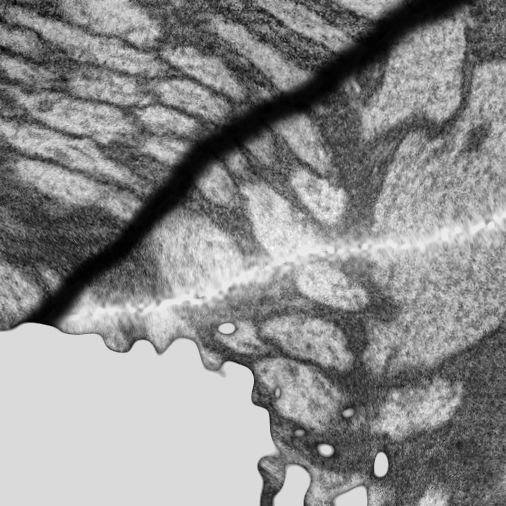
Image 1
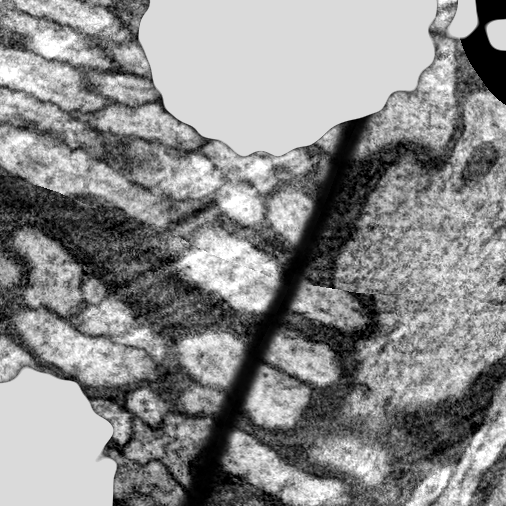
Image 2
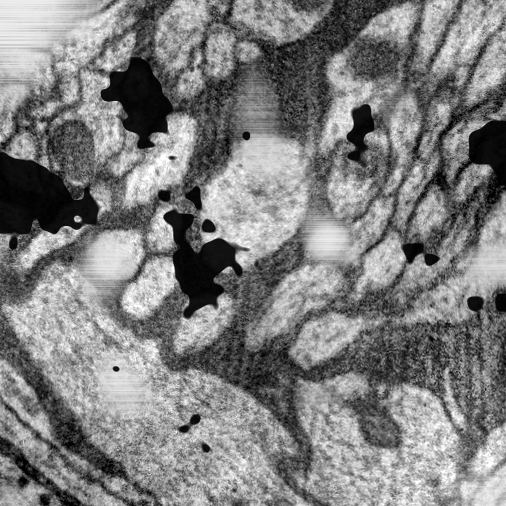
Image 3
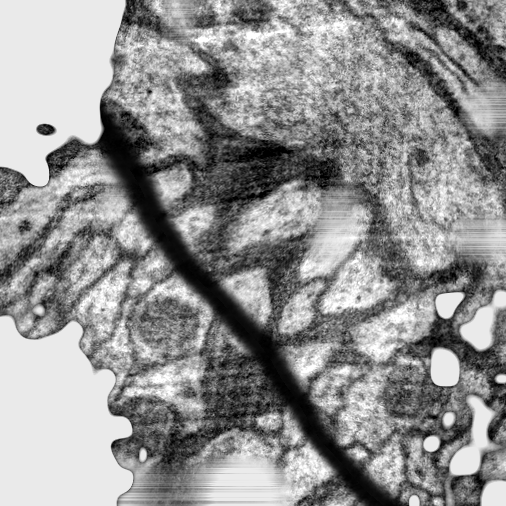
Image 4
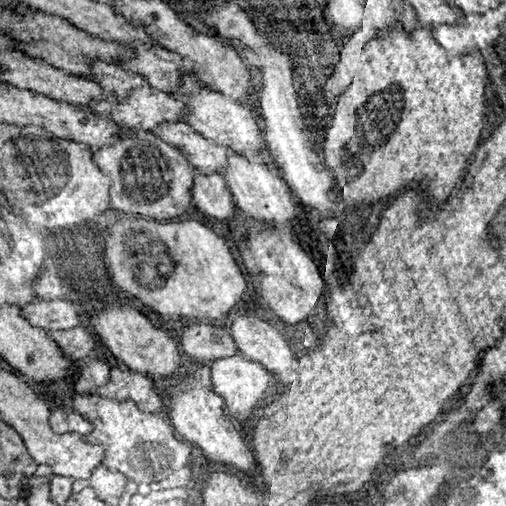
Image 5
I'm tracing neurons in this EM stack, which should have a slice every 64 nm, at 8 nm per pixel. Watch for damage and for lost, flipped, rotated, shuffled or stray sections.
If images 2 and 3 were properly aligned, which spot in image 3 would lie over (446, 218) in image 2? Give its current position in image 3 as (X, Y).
(245, 478)

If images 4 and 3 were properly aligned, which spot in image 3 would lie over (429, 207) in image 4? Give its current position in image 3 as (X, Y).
(69, 300)

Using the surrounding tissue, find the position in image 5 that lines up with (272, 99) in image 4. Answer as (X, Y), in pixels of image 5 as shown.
(424, 242)

